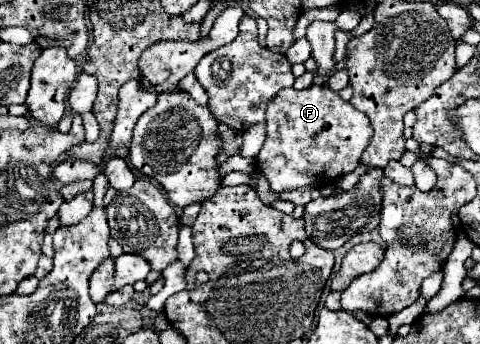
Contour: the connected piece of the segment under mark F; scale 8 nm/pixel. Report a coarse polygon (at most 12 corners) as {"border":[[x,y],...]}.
{"border":[[327,86],[269,102],[273,192],[353,172],[369,118]]}

